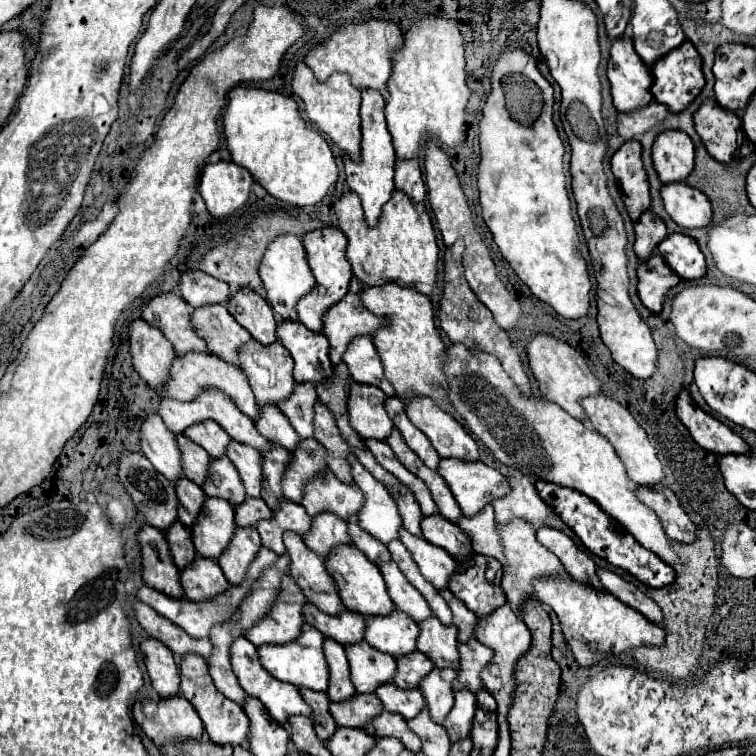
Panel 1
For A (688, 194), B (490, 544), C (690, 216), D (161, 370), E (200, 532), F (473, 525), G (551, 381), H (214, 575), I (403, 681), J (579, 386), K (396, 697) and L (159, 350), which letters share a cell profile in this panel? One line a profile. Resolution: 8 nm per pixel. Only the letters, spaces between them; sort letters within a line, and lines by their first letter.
A C
B F
D L
E
G J
H
I
K

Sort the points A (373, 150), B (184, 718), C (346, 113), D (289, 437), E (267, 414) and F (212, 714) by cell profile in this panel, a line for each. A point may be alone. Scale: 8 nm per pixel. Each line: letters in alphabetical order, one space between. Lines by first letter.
A
B
C
D E
F

